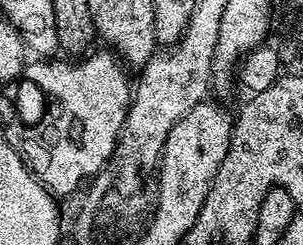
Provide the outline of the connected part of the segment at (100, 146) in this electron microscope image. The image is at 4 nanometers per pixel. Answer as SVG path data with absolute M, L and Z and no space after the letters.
M107 49L102 50L96 50L78 61L51 57L46 61L35 61L39 63L26 64L25 67L26 75L35 75L35 79L39 79L39 83L55 95L55 103L67 111L67 119L75 119L75 123L79 123L79 131L83 131L83 139L79 139L79 143L87 143L87 147L79 151L79 167L83 167L83 171L88 171L92 177L109 161L133 98L133 83L127 80L128 68L118 55Z

